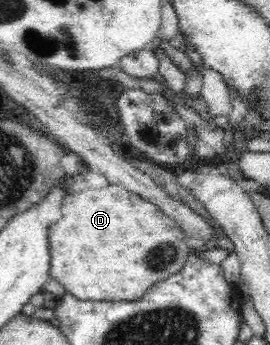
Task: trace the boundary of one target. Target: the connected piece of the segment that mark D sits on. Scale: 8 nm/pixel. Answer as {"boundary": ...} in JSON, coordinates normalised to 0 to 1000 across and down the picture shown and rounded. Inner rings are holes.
{"boundary":[[[404,536],[374,551],[244,565],[226,591],[226,632],[174,655],[181,704],[181,794],[237,841],[304,872],[515,870],[574,817],[663,788],[707,736],[715,710],[685,675],[574,594],[507,562],[470,557],[456,536]]]}

